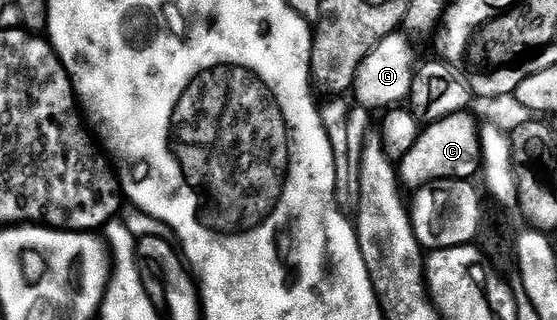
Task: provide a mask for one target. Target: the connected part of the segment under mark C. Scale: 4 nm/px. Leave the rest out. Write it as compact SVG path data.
M460 113L432 122L420 134L417 145L413 145L413 149L409 149L409 153L402 156L397 170L404 188L427 187L438 179L474 180L480 174L482 162L479 127L467 113Z

